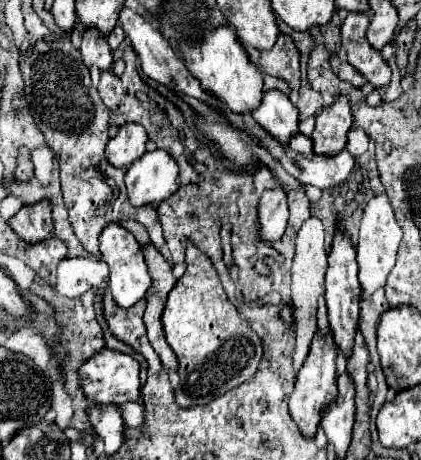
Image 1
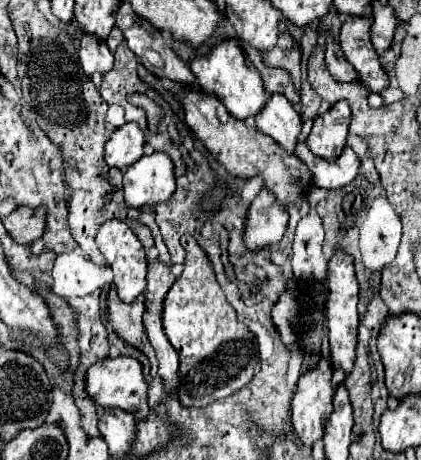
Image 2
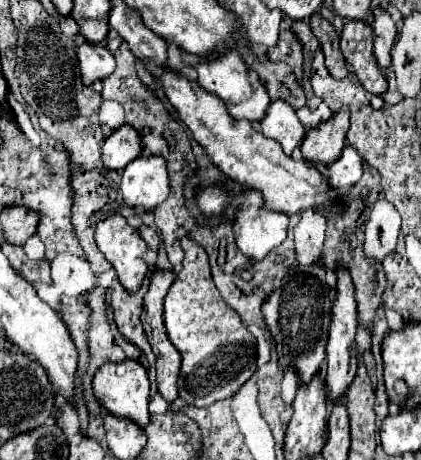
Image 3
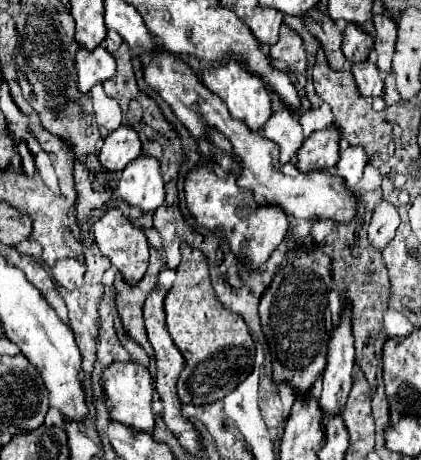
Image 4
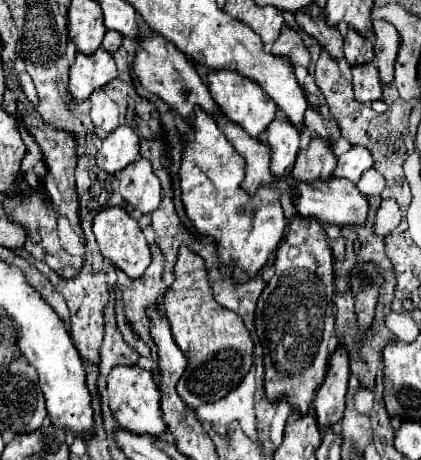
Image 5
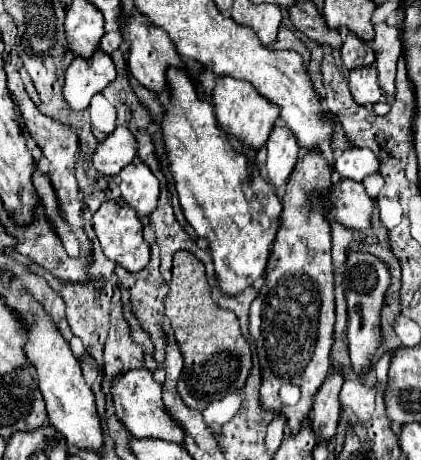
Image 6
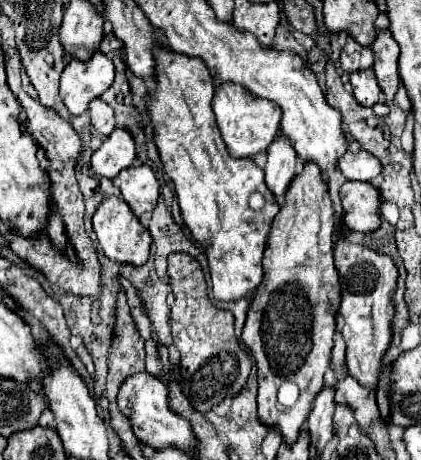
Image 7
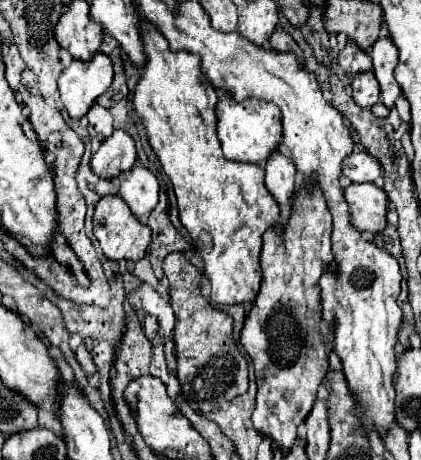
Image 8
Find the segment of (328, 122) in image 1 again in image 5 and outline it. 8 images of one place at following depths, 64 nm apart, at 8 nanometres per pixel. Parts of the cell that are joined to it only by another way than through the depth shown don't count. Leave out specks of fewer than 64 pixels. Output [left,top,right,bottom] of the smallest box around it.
[292,138,336,182]

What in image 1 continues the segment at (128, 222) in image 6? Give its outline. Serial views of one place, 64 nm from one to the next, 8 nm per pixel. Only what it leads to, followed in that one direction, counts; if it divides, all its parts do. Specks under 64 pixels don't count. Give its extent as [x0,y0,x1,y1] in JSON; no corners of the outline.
[98,222,150,308]

